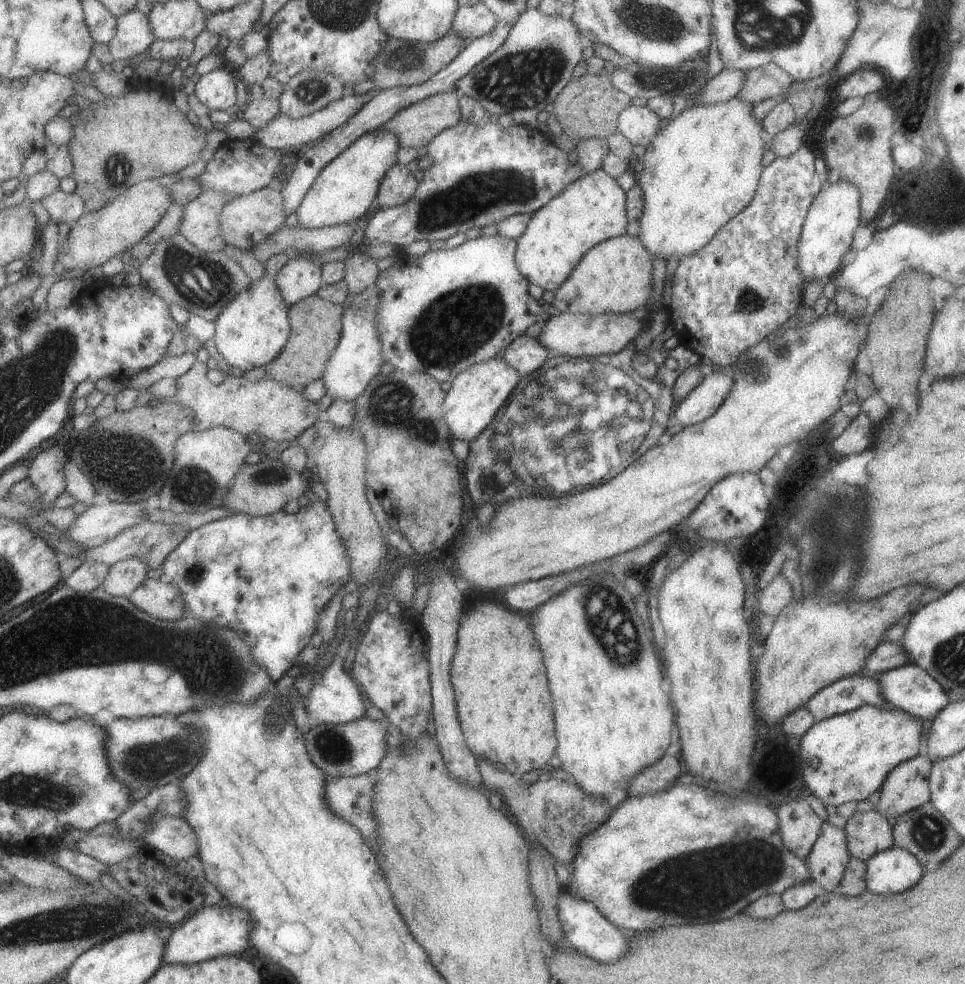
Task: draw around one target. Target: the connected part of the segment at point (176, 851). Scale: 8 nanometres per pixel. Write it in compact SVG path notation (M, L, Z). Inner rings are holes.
M163 816L149 824L145 840L150 848L176 860L189 860L199 855L199 838L183 817Z

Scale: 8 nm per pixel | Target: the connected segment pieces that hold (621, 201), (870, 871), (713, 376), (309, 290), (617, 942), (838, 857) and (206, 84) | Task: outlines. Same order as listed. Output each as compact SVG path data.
M597 168L594 172L586 173L581 180L569 184L569 188L561 196L555 196L547 206L533 214L525 234L517 240L516 260L519 271L531 284L541 287L543 291L556 292L569 280L571 272L579 266L585 252L590 251L599 242L625 235L628 222L626 194L619 188L615 179L610 178L601 168Z
M893 845L866 861L865 886L877 894L897 894L917 884L923 868L913 854Z
M714 369L701 383L681 400L673 410L673 418L681 426L690 426L712 416L729 394L733 384L730 371Z
M295 257L277 274L277 284L283 292L283 297L289 306L299 303L301 300L316 293L324 286L322 264L319 266L309 258Z
M563 888L561 896L559 896L559 920L563 926L563 932L571 946L575 946L576 950L583 952L585 956L597 960L597 962L615 962L619 960L625 952L627 952L627 944L629 944L629 933L619 930L613 924L610 924L591 902L585 902L583 898L575 896L572 891Z
M823 821L806 862L809 877L826 893L836 892L850 855L843 828Z
M225 66L200 76L195 92L208 111L226 116L237 104L237 74L233 68Z

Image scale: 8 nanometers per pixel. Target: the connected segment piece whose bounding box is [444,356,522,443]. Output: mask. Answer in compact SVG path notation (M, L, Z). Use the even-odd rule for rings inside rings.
M502 356L475 364L463 372L452 382L444 403L445 420L451 432L455 434L455 438L464 439L470 443L477 436L481 436L481 432L495 420L497 412L505 406L505 402L511 398L513 390L521 380L519 372L511 364L507 364Z

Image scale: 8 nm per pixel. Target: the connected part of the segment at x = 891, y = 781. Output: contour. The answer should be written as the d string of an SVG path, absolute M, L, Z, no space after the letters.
M917 754L897 764L880 787L874 800L875 811L887 818L897 818L929 801L929 770L927 756Z

